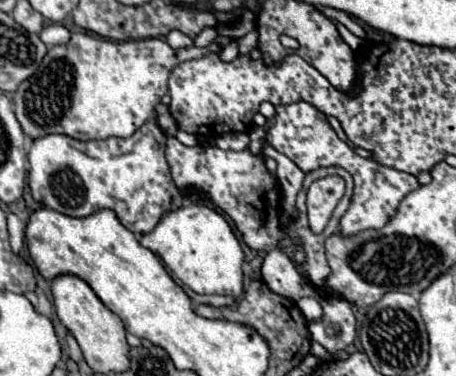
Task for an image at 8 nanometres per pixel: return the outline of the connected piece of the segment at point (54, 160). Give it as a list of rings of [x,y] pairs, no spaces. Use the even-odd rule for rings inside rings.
[[[147,121],[139,131],[135,131],[131,137],[109,137],[103,141],[77,141],[69,135],[51,133],[39,139],[33,139],[31,149],[27,153],[29,159],[29,189],[37,203],[43,207],[49,207],[53,211],[59,211],[69,217],[87,217],[101,209],[111,209],[117,219],[135,235],[143,235],[159,223],[161,215],[165,211],[171,211],[173,207],[183,205],[183,195],[177,191],[169,165],[165,161],[165,135],[159,129],[155,121]]]

